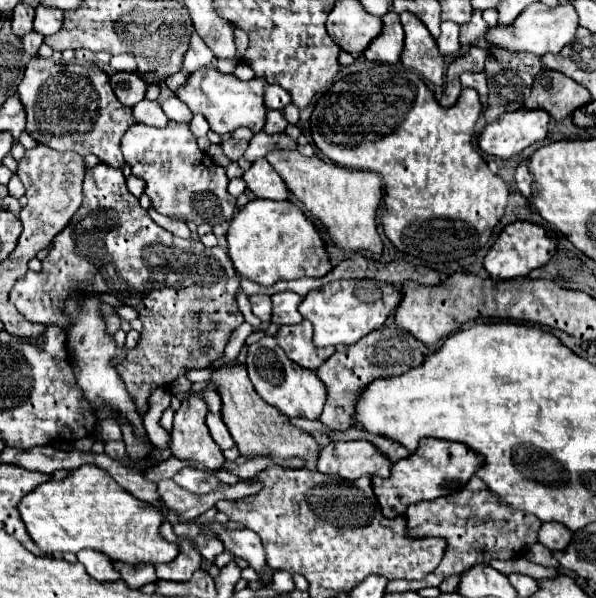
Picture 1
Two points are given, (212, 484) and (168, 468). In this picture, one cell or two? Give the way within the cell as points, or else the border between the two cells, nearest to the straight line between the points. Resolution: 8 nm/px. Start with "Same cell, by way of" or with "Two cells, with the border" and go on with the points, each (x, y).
Two cells, with the border (173, 479), (173, 476), (177, 474), (179, 470), (182, 470), (186, 467), (191, 467), (200, 471), (209, 472)

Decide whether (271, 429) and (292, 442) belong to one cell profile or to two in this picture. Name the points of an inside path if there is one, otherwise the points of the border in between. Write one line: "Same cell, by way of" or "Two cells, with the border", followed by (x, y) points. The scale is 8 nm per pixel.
Same cell, by way of (282, 432)

